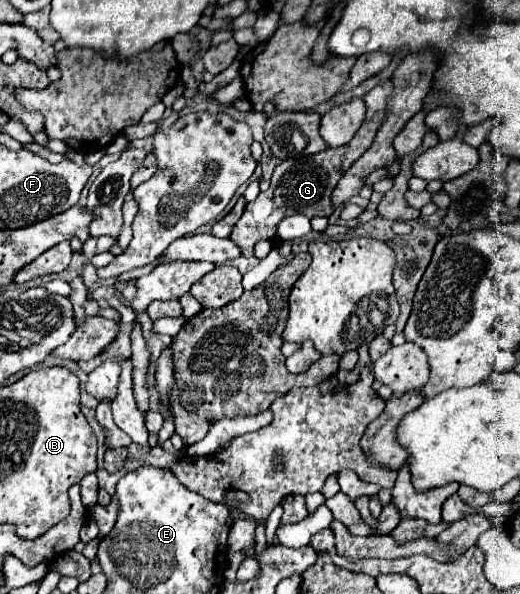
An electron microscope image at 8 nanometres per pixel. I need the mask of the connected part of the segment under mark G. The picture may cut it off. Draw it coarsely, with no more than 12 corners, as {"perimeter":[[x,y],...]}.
{"perimeter":[[392,79],[364,97],[350,143],[286,159],[230,237],[242,255],[286,215],[332,215],[338,179],[372,145]]}

